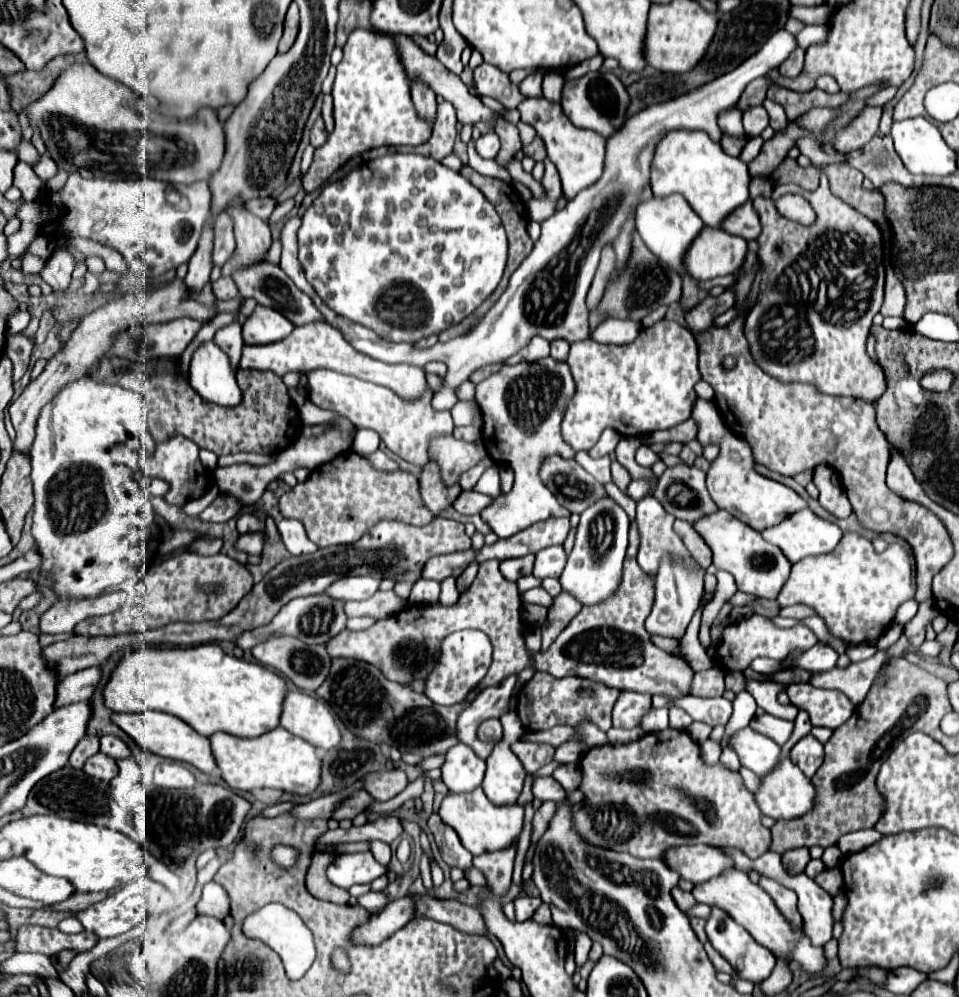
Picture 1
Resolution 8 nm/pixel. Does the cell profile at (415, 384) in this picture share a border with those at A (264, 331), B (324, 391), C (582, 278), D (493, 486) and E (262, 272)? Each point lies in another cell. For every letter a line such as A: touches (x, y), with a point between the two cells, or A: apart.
A: touches (273, 342)
B: touches (369, 381)
C: touches (364, 353)
D: apart
E: touches (309, 322)

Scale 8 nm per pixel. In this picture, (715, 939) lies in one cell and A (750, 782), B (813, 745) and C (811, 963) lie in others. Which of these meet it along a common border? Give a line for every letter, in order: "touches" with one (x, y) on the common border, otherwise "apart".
A: apart
B: apart
C: touches (745, 929)

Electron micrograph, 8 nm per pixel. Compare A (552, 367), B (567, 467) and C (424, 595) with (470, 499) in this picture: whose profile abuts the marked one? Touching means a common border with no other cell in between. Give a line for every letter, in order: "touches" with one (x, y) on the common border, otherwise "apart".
A: touches (487, 507)
B: apart
C: apart

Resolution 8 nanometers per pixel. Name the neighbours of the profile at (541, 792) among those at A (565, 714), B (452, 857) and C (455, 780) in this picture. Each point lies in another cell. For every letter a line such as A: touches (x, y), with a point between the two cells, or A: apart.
A: apart
B: apart
C: apart

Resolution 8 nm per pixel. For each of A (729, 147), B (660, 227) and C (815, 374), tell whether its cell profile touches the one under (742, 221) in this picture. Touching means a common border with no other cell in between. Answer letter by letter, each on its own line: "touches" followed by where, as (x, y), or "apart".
A: apart
B: apart
C: touches (759, 218)

